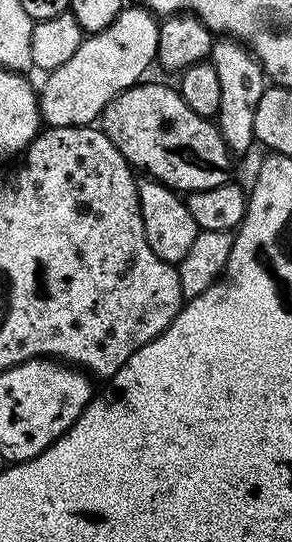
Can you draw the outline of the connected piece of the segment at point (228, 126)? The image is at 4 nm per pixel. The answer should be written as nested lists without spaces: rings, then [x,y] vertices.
[[[227,36],[217,37],[213,41],[210,61],[218,72],[218,85],[222,87],[218,115],[220,135],[233,155],[240,156],[256,142],[254,112],[258,108],[258,100],[262,100],[266,89],[264,67],[243,42]]]

